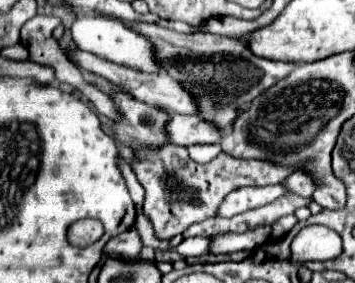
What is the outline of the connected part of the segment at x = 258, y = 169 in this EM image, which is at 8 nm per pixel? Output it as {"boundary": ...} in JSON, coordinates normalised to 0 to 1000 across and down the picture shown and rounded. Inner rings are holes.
{"boundary":[[[476,509],[459,530],[437,530],[437,544],[403,537],[403,558],[380,558],[375,608],[392,650],[408,664],[408,721],[403,749],[425,770],[442,841],[482,848],[499,827],[515,827],[538,792],[566,784],[611,756],[617,721],[656,671],[690,657],[752,657],[786,650],[825,608],[837,608],[848,580],[780,580],[752,565],[673,565],[623,537],[589,580],[555,580],[532,558],[521,516]]]}

